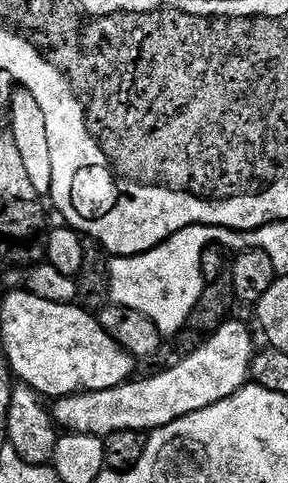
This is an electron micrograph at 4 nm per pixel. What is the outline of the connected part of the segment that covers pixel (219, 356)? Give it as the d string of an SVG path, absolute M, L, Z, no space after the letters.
M227 319L219 329L214 330L203 340L206 342L199 349L192 350L179 365L174 365L171 369L156 374L155 377L140 378L141 376L139 376L137 379L131 379L123 385L117 385L104 391L71 393L69 397L57 398L52 405L55 426L72 433L83 433L105 439L116 431L153 431L184 415L195 413L204 407L228 399L251 380L250 366L254 363L256 352L256 344L254 345L254 337L250 334L249 327L234 320Z

